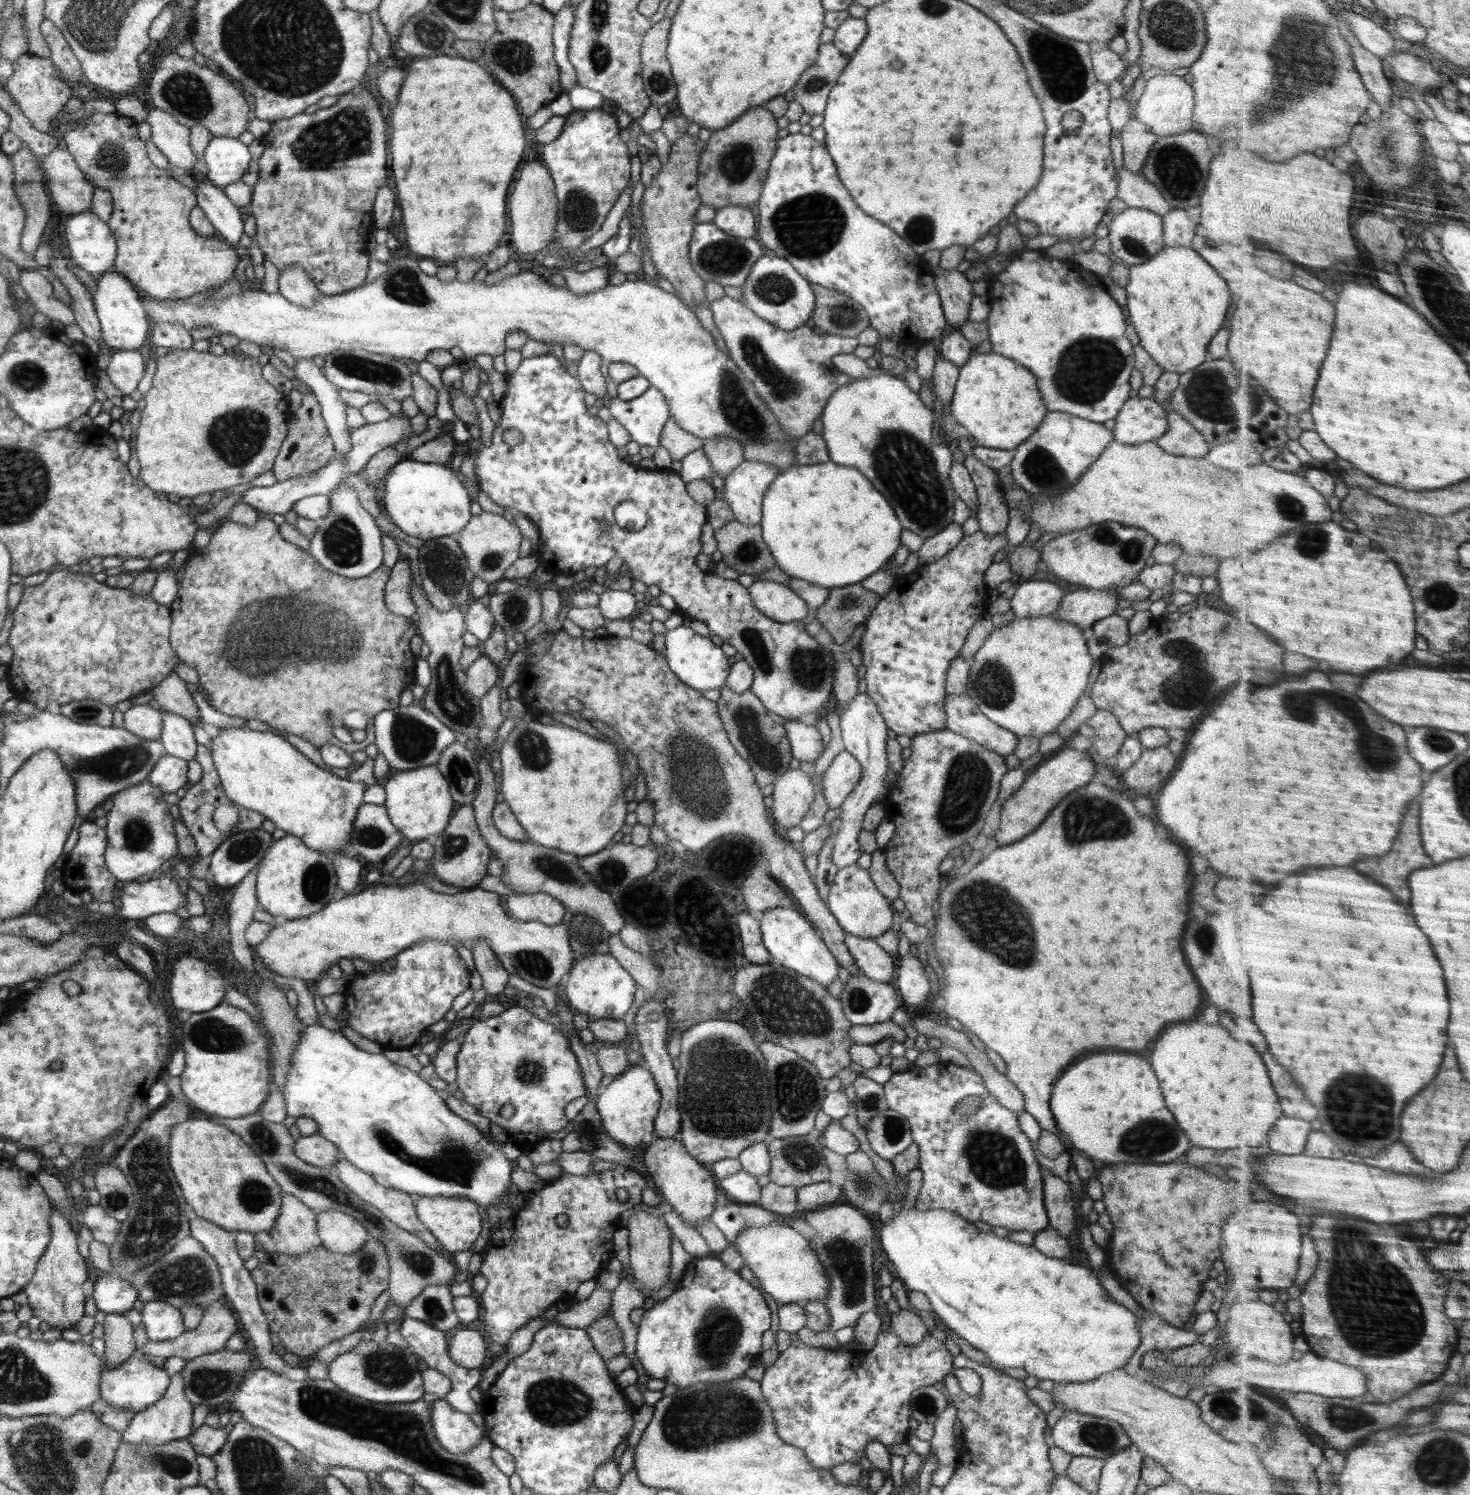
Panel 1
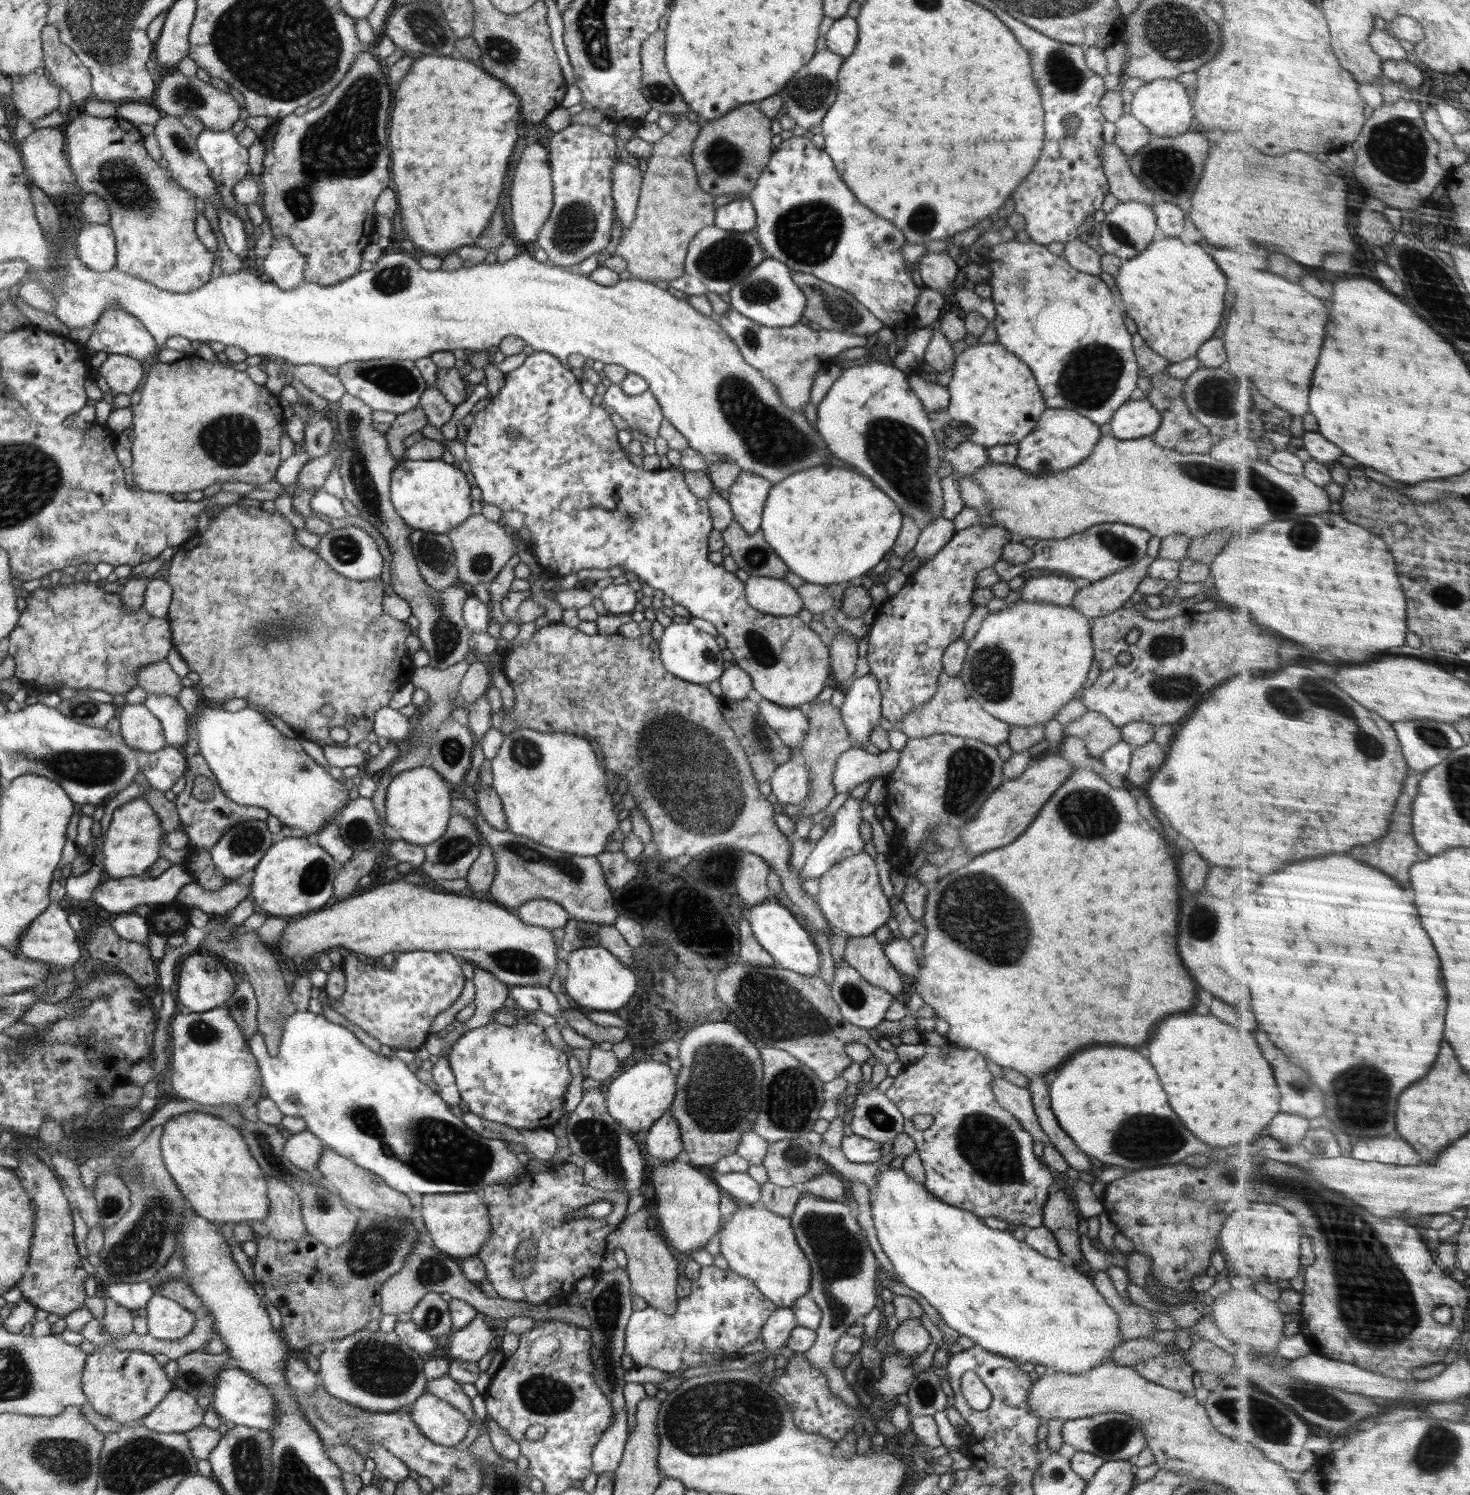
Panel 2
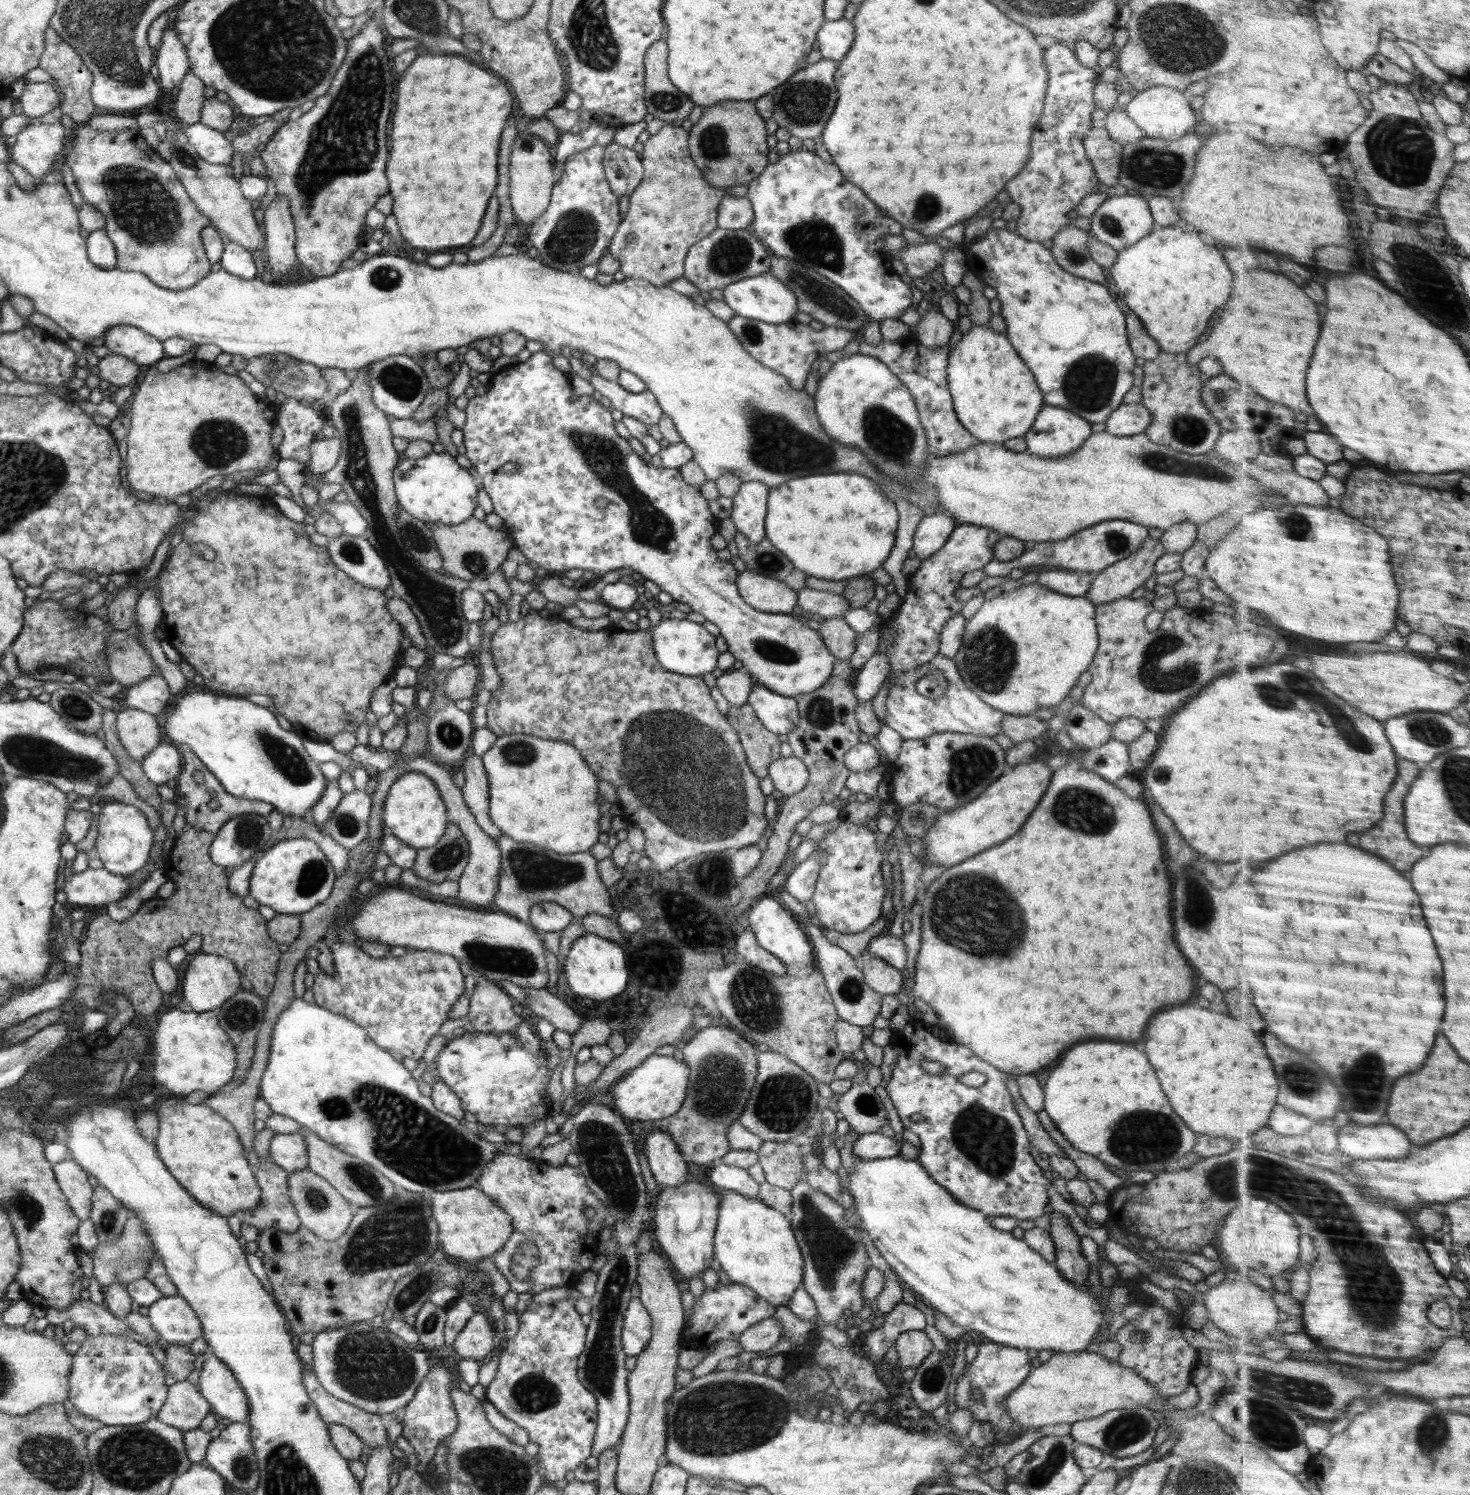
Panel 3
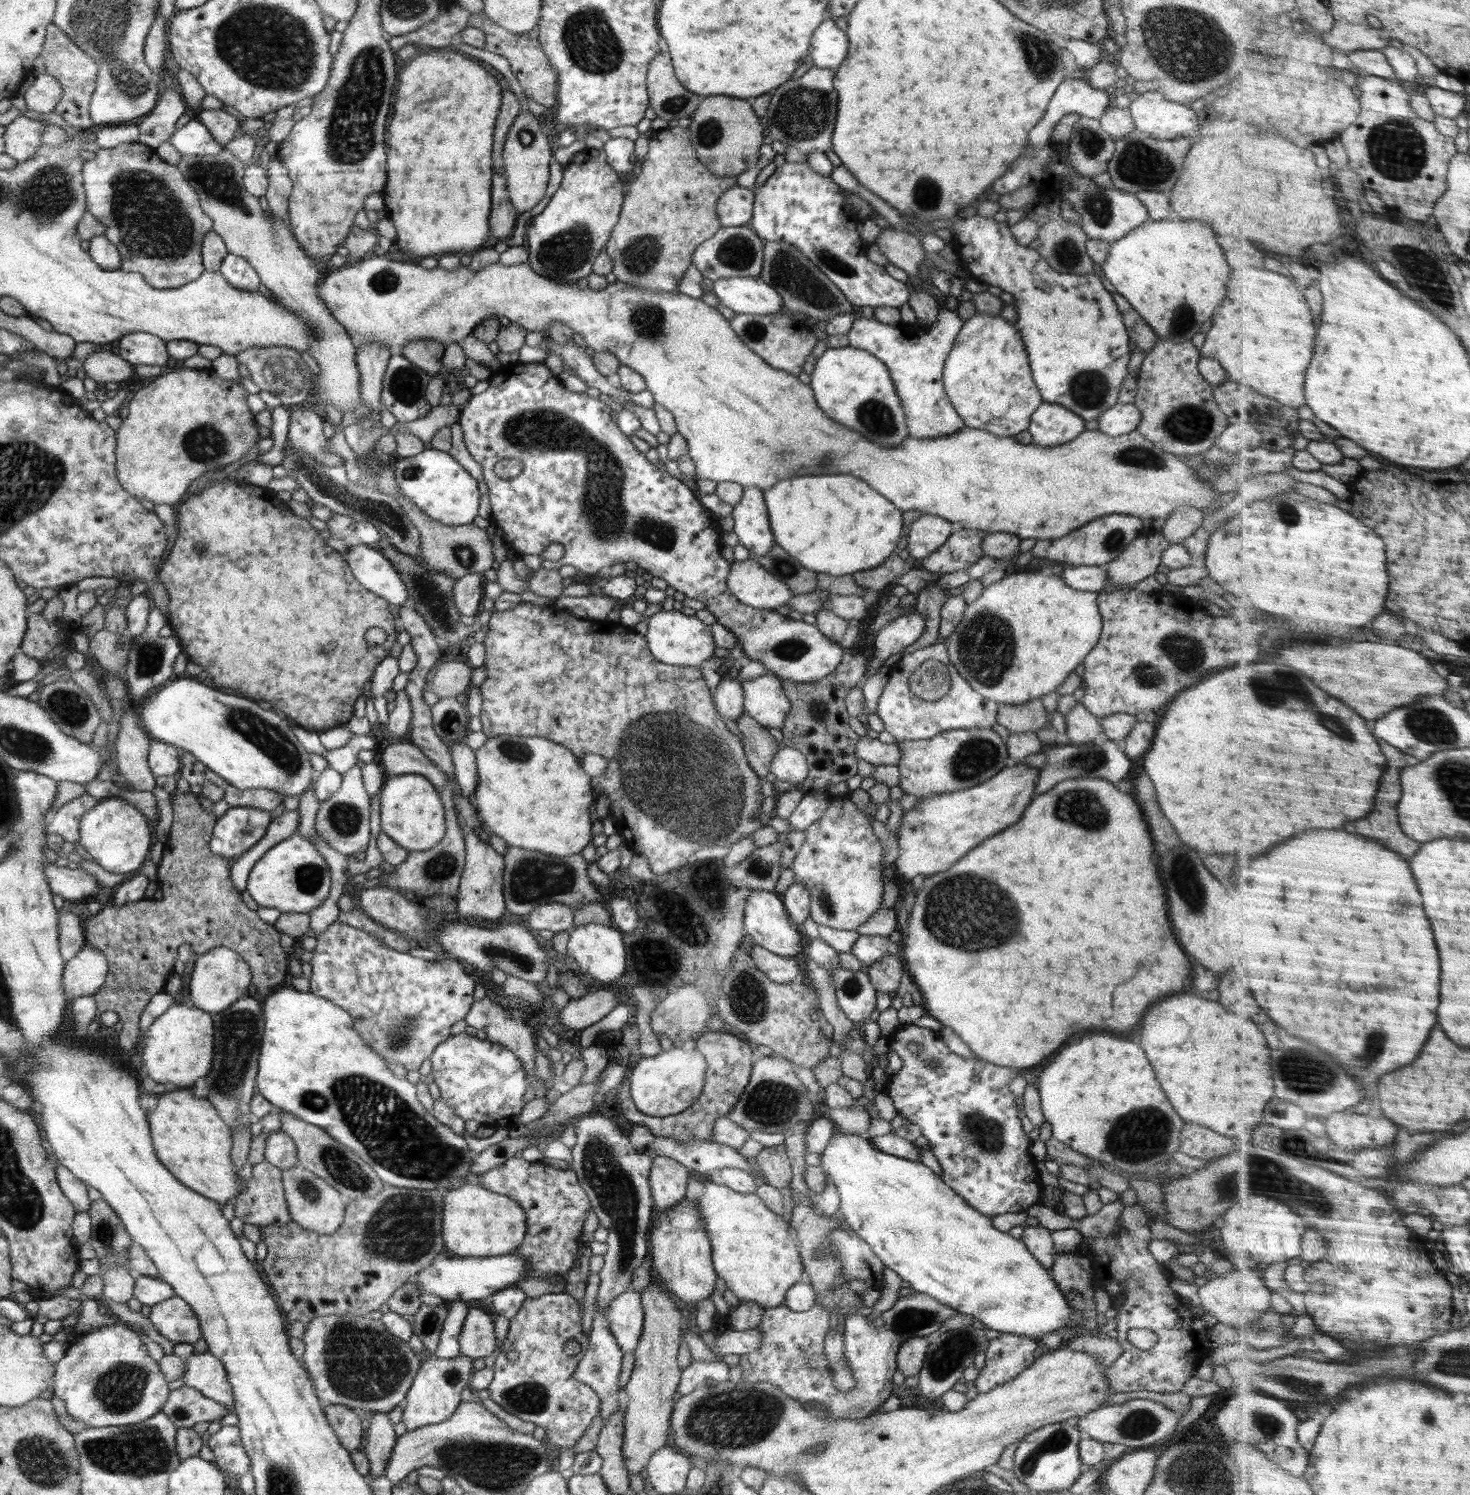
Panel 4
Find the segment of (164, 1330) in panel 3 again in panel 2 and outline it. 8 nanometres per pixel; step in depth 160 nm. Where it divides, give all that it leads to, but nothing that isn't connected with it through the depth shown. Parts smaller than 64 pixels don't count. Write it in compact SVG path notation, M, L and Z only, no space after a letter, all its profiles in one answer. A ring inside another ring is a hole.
M158 1293L152 1295L145 1307L148 1332L160 1340L184 1338L197 1321L194 1312Z

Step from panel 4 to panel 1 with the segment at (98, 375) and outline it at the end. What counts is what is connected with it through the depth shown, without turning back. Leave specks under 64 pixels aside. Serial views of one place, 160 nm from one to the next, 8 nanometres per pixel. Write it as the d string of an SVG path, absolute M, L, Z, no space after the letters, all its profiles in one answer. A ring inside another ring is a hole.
M137 350L116 351L104 371L110 382L128 398L144 376L144 360Z

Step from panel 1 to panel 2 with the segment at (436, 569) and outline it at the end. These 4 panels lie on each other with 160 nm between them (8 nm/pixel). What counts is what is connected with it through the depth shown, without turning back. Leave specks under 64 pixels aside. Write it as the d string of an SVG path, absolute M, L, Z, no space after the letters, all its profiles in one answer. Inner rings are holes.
M411 528L409 534L422 579L442 590L460 583L453 544L447 534L434 534Z

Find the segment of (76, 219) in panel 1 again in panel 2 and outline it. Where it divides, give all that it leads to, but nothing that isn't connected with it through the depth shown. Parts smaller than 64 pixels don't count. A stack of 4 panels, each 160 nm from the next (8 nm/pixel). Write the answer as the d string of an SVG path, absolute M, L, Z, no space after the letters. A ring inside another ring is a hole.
M76 216L82 221L81 228L78 234L76 234L76 243L78 256L80 260L86 265L86 268L93 270L94 272L108 272L115 267L117 261L117 250L115 245L115 238L113 236L113 230L109 225L105 224L90 224L80 216Z

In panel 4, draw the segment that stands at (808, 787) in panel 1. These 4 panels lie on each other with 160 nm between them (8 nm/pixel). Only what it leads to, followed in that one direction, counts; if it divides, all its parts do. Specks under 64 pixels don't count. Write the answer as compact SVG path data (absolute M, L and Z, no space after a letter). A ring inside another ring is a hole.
M780 745L772 759L771 772L777 780L796 786L808 776L806 757L796 748Z

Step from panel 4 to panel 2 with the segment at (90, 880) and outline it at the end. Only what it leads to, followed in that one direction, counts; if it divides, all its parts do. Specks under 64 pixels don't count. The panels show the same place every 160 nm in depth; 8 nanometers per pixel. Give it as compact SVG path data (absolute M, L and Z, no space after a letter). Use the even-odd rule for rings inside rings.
M173 863L167 870L157 877L143 879L139 876L128 876L120 879L109 877L104 883L99 883L93 892L92 901L108 912L121 913L134 912L136 906L149 906L151 910L164 909L173 905L178 891L188 882L195 882L195 872L185 864Z

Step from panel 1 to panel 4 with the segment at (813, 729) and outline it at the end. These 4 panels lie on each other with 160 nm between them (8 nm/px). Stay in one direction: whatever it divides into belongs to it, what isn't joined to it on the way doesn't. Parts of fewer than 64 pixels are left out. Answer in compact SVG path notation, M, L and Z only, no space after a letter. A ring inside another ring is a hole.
M773 673L741 682L745 712L766 729L784 726L791 702L785 695L780 678Z

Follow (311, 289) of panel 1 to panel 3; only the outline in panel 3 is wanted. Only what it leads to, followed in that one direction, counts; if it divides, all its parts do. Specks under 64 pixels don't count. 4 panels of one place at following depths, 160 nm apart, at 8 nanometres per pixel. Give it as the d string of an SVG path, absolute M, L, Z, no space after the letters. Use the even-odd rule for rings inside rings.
M277 196L265 210L262 231L266 236L265 251L273 275L293 275L298 260L294 245L295 226L287 196Z

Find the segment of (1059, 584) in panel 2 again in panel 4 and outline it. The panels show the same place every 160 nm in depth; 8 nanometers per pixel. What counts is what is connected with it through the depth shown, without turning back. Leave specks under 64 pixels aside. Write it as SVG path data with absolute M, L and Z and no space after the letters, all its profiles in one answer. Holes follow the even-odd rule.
M1066 566L1062 579L1066 585L1086 592L1099 593L1108 584L1105 566Z

